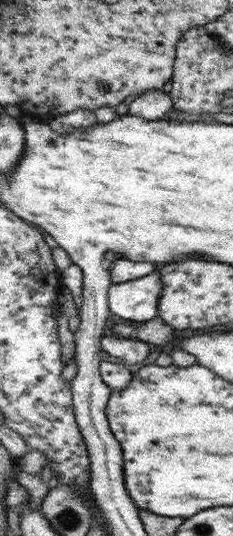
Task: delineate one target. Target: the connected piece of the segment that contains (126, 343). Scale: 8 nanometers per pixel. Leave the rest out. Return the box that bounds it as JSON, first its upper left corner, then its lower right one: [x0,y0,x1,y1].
[101,332,151,367]

